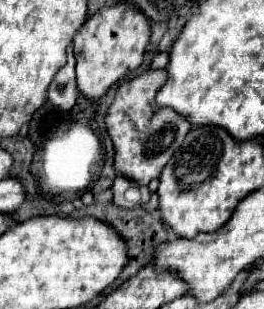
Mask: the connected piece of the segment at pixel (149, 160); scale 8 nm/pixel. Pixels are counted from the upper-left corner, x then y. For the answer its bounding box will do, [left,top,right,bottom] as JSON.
[105,70,191,184]

